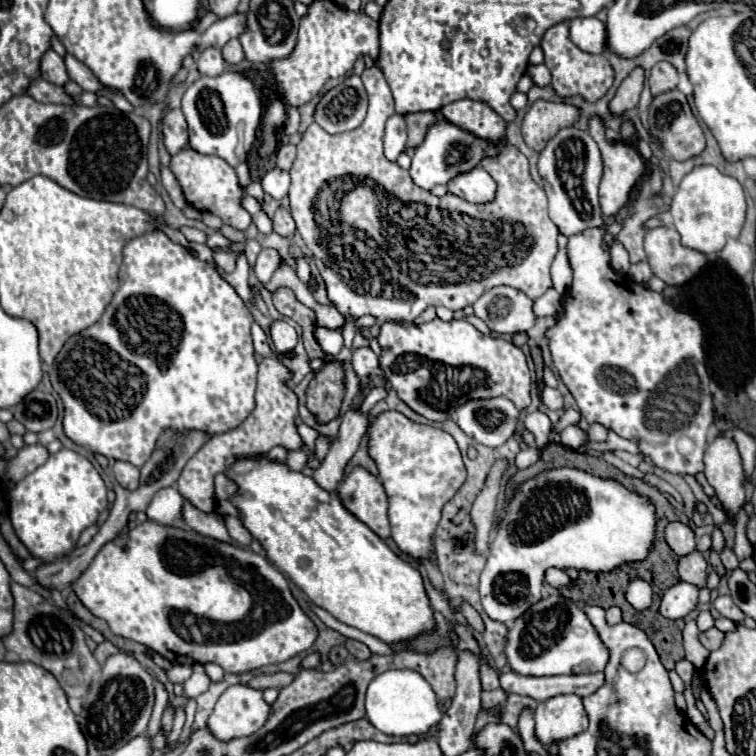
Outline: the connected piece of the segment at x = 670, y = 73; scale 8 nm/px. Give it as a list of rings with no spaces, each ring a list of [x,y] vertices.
[[[658,62],[652,72],[650,72],[650,78],[648,78],[648,84],[650,84],[650,92],[652,96],[658,96],[658,94],[664,94],[668,90],[674,90],[678,86],[678,72],[672,64],[668,62]]]

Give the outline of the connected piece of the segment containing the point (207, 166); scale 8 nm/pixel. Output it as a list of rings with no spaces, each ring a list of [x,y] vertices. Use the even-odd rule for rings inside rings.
[[[184,148],[176,156],[172,156],[170,168],[172,168],[174,176],[178,178],[188,204],[192,204],[200,212],[212,212],[212,214],[220,216],[224,220],[224,224],[228,224],[236,230],[244,230],[250,226],[252,216],[244,208],[240,208],[240,198],[244,192],[238,184],[236,170],[228,168],[228,164],[224,164],[224,160],[220,160],[218,156],[200,156],[198,152],[192,152],[192,148]]]

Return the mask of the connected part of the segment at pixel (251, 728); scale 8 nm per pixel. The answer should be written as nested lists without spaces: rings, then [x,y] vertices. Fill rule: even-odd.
[[[238,684],[230,686],[220,696],[206,724],[220,740],[232,740],[260,730],[268,720],[268,714],[270,706],[262,700],[262,692]]]

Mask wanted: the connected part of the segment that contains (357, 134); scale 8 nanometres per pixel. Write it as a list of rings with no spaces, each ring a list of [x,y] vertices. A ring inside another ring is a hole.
[[[376,66],[366,68],[362,72],[362,82],[370,98],[368,116],[364,118],[364,124],[360,124],[360,128],[354,128],[350,132],[328,134],[316,122],[312,122],[308,130],[302,134],[302,140],[298,144],[298,156],[294,160],[294,166],[290,168],[292,184],[290,184],[288,198],[290,198],[292,218],[306,246],[314,252],[316,266],[326,282],[328,298],[332,300],[332,304],[348,320],[360,318],[364,314],[372,314],[380,322],[384,320],[412,322],[428,306],[434,308],[446,306],[450,310],[462,310],[474,304],[486,290],[494,286],[512,286],[516,290],[522,290],[530,298],[540,298],[552,286],[550,266],[558,252],[558,242],[556,242],[558,228],[548,216],[548,202],[546,202],[544,188],[536,184],[528,172],[526,156],[516,146],[508,144],[508,136],[506,136],[508,124],[500,116],[496,116],[492,108],[474,100],[458,100],[446,104],[440,110],[450,124],[470,132],[482,142],[490,142],[498,146],[496,156],[484,156],[480,162],[480,166],[494,178],[498,188],[496,188],[496,196],[486,204],[470,204],[452,194],[438,198],[432,192],[416,188],[408,172],[402,170],[396,162],[386,160],[382,152],[384,124],[394,114],[394,98],[388,82],[384,80],[384,74]],[[332,180],[336,180],[336,192],[340,198],[338,218],[346,228],[360,230],[358,236],[362,238],[362,244],[356,244],[352,240],[350,244],[336,246],[328,242],[328,246],[324,246],[322,242],[322,232],[314,218],[316,216],[314,204],[322,186]]]

